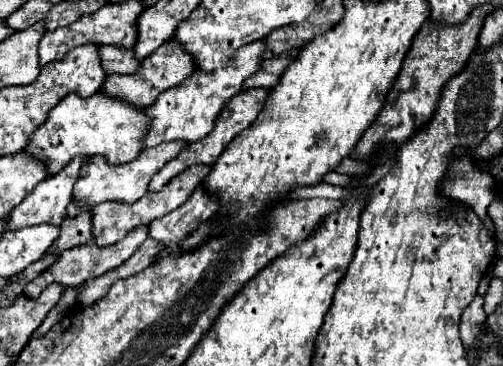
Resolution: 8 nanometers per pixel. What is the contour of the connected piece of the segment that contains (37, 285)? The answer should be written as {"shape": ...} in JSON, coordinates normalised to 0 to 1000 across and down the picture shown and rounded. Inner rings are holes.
{"shape":[[[278,615],[278,620],[270,620],[266,631],[258,631],[258,637],[250,642],[250,653],[243,653],[243,658],[235,658],[235,664],[227,664],[227,669],[191,675],[191,658],[183,653],[183,658],[171,664],[171,669],[159,669],[159,675],[147,675],[147,680],[139,680],[139,686],[127,686],[127,691],[119,697],[119,708],[115,708],[107,724],[99,724],[99,730],[95,730],[91,740],[83,740],[68,768],[60,768],[60,773],[52,779],[48,801],[68,817],[68,811],[76,811],[76,806],[87,795],[87,784],[95,784],[99,773],[123,773],[123,779],[131,779],[131,784],[151,784],[151,779],[159,779],[159,773],[183,762],[183,757],[199,757],[199,751],[207,751],[211,740],[223,740],[223,735],[239,730],[247,713],[254,713],[254,708],[266,697],[266,686],[270,686],[290,653],[294,653],[294,615]]]}

